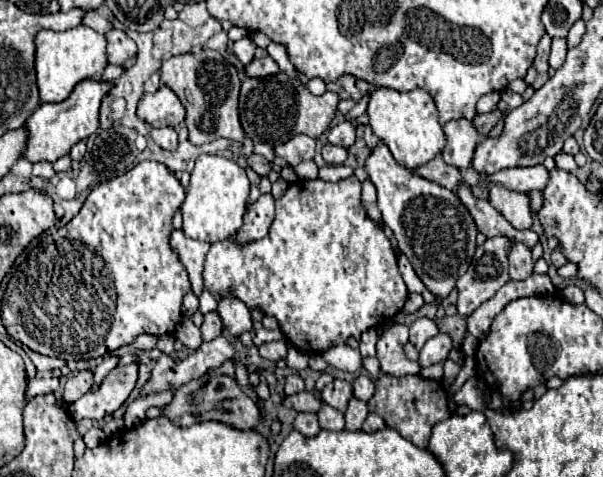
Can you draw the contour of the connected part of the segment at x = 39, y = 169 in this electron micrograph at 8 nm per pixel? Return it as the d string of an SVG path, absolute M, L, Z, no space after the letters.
M38 161L38 163L34 163L34 175L36 175L36 177L44 177L44 179L52 179L52 177L56 175L56 171L54 171L52 163L48 163L48 161Z

